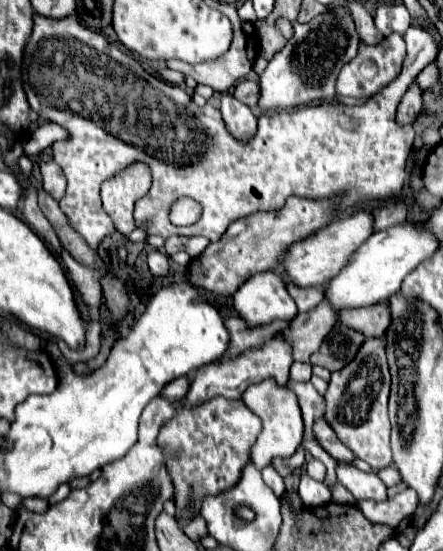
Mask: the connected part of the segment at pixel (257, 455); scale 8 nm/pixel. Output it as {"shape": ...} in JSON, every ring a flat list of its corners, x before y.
{"shape":[[266,379,258,385,250,385,244,391,242,401,246,403,246,407,250,407,262,419,262,425,264,425,262,433,258,435,258,441,254,443,254,447,250,451,252,463,258,469,262,469,262,467,270,465,270,461,274,457,294,455,294,451,300,447,302,435,304,435,304,423,302,423,302,413,300,413,296,395,286,385,278,385,278,383,274,383,274,379]]}

